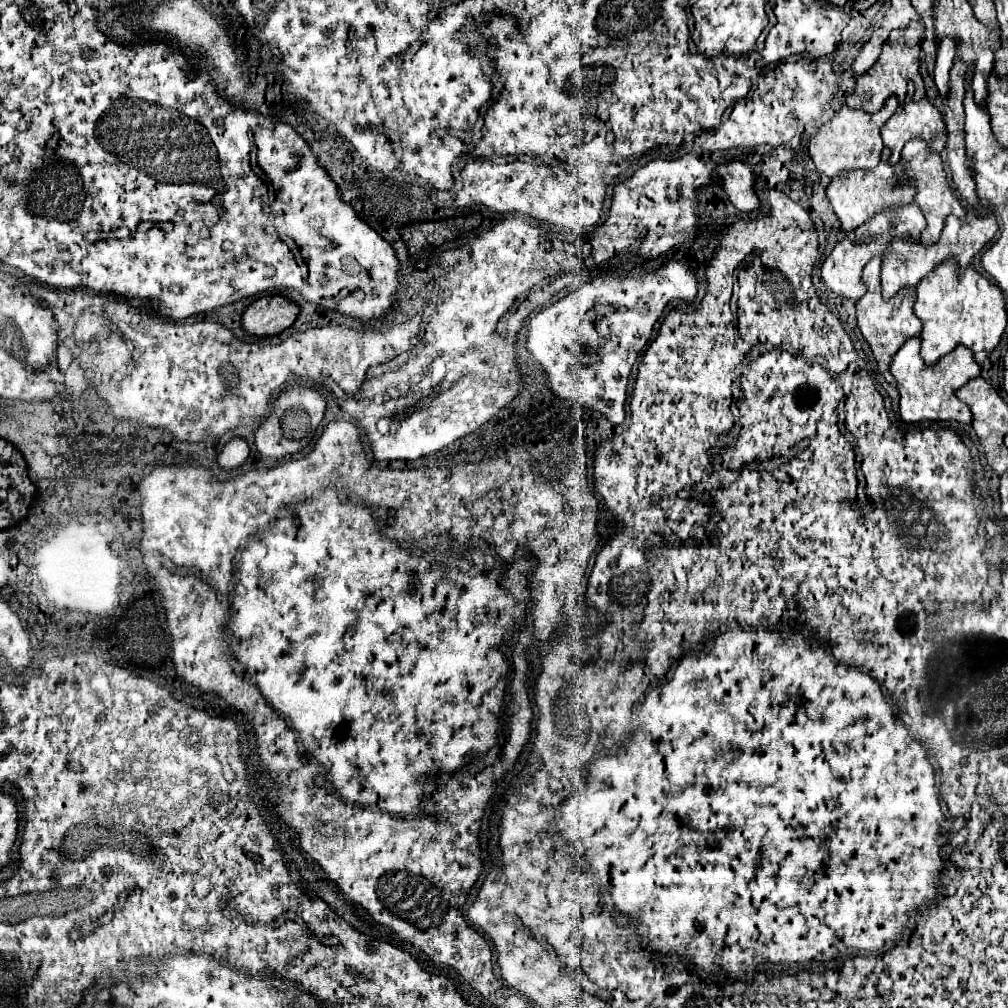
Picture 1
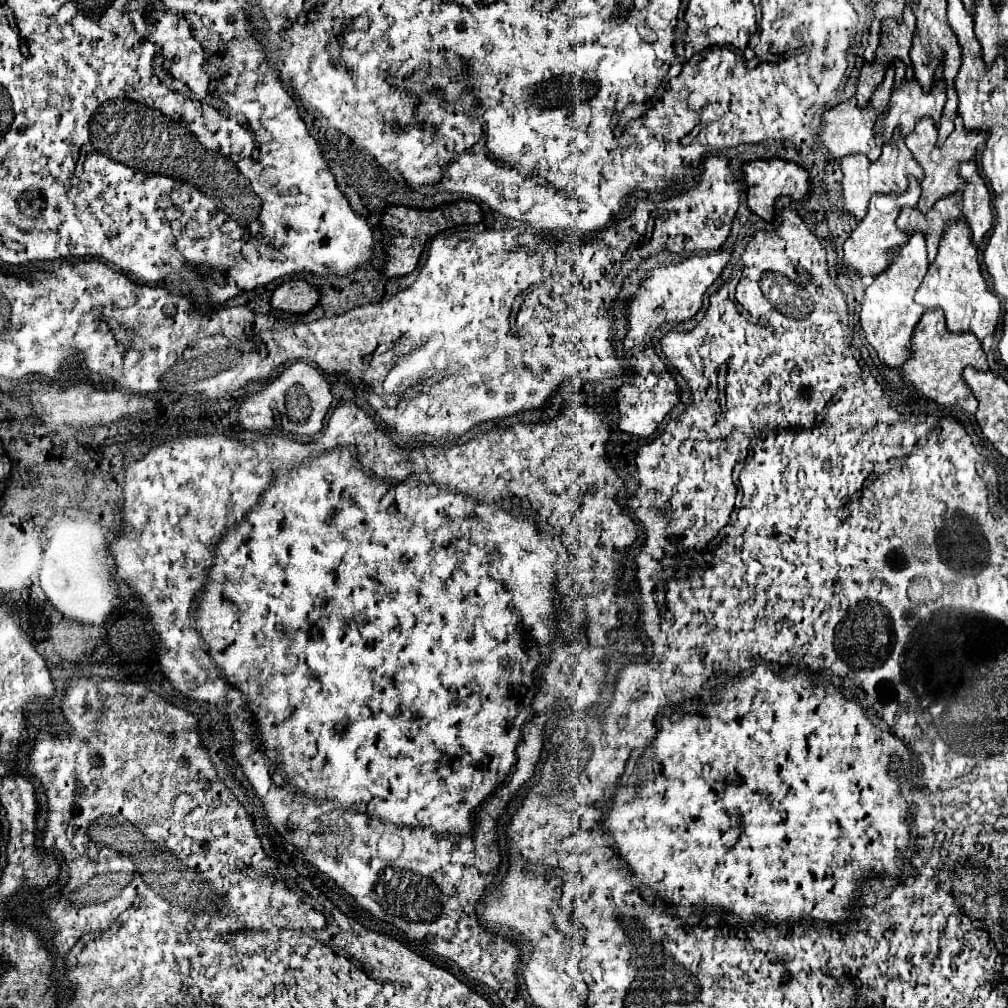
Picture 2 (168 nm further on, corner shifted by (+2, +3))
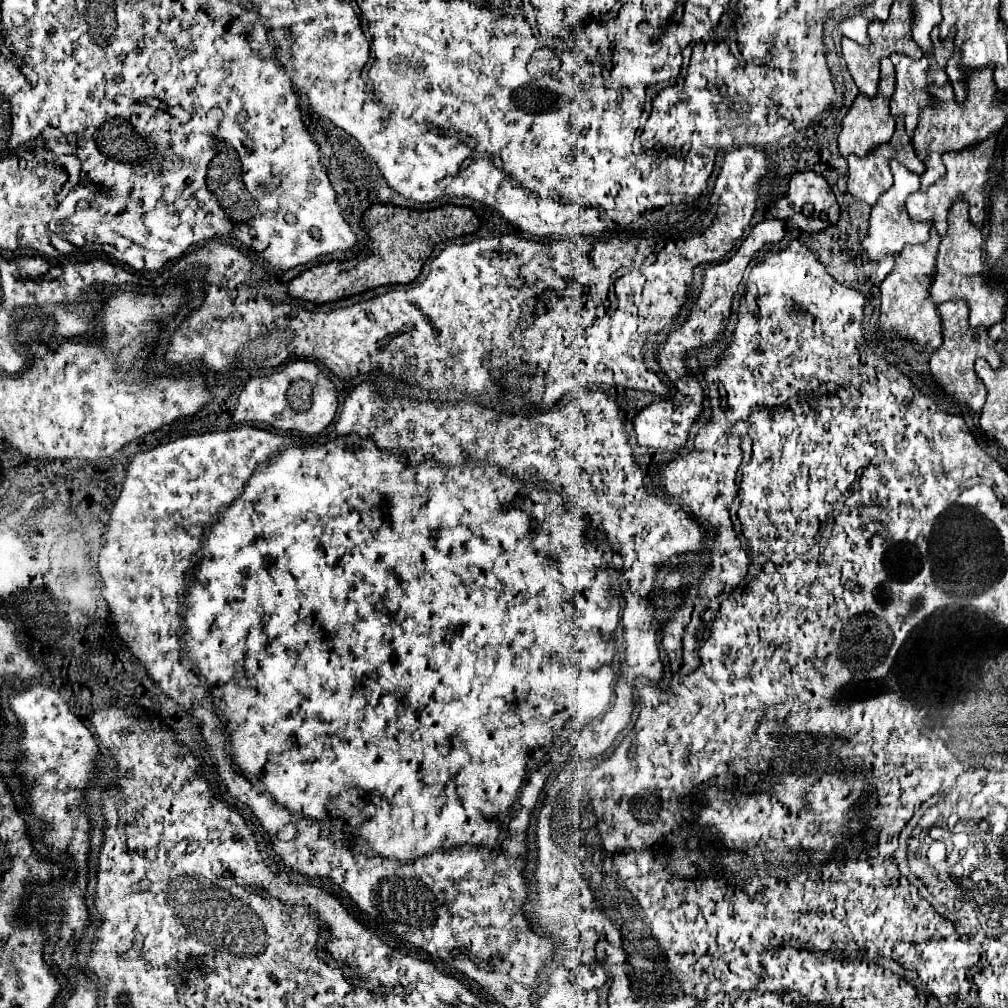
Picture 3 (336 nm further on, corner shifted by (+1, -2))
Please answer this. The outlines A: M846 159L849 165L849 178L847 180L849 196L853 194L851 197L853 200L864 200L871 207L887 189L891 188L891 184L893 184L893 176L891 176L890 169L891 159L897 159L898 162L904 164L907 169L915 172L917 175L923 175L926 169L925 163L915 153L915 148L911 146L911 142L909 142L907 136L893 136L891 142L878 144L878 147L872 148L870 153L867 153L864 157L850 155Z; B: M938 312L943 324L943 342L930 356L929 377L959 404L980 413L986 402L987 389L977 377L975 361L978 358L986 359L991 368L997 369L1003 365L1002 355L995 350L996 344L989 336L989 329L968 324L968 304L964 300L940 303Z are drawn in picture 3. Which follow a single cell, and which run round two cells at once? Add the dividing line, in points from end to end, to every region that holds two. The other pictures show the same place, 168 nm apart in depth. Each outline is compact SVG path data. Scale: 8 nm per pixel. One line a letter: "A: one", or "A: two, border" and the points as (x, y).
A: one
B: one

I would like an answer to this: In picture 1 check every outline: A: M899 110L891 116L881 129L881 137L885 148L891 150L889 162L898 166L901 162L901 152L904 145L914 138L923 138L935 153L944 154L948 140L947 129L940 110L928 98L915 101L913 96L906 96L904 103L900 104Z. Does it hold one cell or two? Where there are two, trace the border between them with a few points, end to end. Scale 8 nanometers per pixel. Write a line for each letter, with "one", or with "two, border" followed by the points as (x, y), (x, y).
A: one

